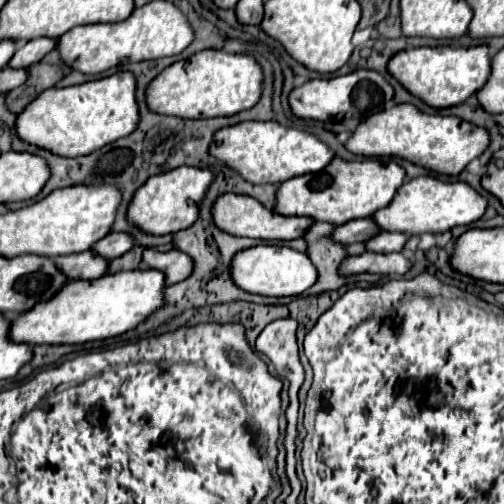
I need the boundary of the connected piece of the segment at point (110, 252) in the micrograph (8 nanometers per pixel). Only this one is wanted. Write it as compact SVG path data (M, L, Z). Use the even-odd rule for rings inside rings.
M110 232L108 238L100 240L100 244L96 244L96 250L104 252L104 256L110 256L112 260L126 254L128 250L134 248L134 238L130 234L124 234L124 232Z

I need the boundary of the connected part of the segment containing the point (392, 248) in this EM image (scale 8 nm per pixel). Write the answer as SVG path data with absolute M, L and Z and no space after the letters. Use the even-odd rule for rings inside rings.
M380 232L376 240L366 242L366 248L372 252L400 252L406 246L408 238L410 236L404 232Z

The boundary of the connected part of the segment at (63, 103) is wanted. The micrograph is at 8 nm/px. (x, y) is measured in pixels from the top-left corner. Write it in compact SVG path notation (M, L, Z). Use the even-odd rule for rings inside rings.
M116 72L108 78L84 82L70 88L50 88L42 92L16 120L16 132L28 144L56 152L58 156L84 156L130 136L140 124L136 102L136 76Z

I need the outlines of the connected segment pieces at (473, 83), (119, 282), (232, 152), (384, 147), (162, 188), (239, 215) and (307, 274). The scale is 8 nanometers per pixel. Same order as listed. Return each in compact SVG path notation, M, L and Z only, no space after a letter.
M486 44L468 46L468 48L424 46L424 48L410 48L410 50L398 52L390 60L388 70L408 92L422 98L428 106L450 108L466 102L470 96L474 96L478 90L484 88L492 72L492 56Z
M130 270L102 276L100 280L72 280L56 300L36 304L12 322L12 340L24 344L84 344L134 330L156 310L166 306L166 276L160 270Z
M240 122L234 126L222 128L214 136L212 154L218 160L226 162L230 168L236 168L236 172L240 172L240 176L244 176L244 180L252 180L252 184L268 184L268 182L270 184L282 184L294 176L320 172L334 160L334 152L318 136L314 136L310 132L296 130L296 128L286 128L278 122Z
M398 104L390 110L378 112L376 116L368 116L362 124L358 124L354 136L346 142L346 148L362 156L398 156L434 172L458 176L468 162L488 150L490 142L486 128L474 126L456 116L424 114L414 104Z
M176 168L172 172L164 172L152 176L144 188L140 188L128 208L128 220L132 220L138 228L150 234L174 234L184 228L190 228L200 218L200 204L214 182L214 174L204 168Z
M224 194L220 200L216 200L212 208L212 216L216 220L218 228L224 228L226 232L232 232L234 236L246 236L246 238L262 238L262 240L296 240L302 238L308 228L314 224L308 216L282 216L270 208L266 208L262 202L258 202L252 196L244 194Z
M260 244L254 248L246 248L244 252L236 254L232 262L232 280L252 294L264 296L300 296L318 280L318 270L312 260L294 248L288 246L274 246L274 244Z

